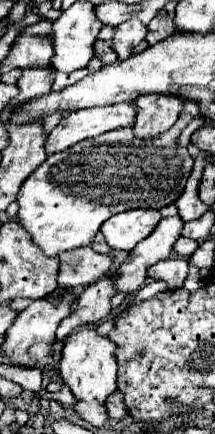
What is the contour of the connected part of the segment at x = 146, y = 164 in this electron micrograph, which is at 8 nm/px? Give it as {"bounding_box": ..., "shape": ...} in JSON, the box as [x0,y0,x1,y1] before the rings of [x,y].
{"bounding_box":[17,100,199,256],"shape":[[[191,100],[185,102],[173,130],[157,138],[137,138],[133,126],[127,126],[47,156],[21,186],[17,198],[21,226],[47,256],[57,256],[65,250],[89,246],[101,224],[113,214],[133,208],[161,210],[173,204],[183,194],[193,170],[193,158],[185,146],[179,146],[179,134],[197,114],[199,106]]]}

